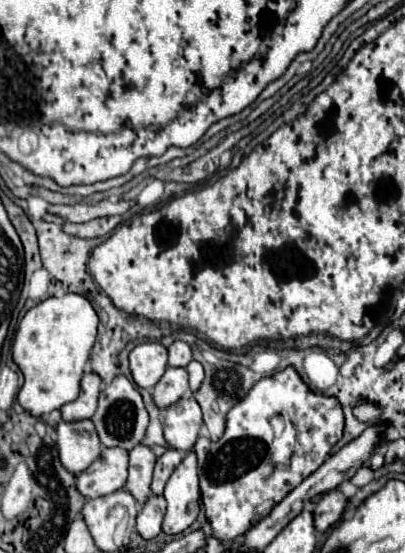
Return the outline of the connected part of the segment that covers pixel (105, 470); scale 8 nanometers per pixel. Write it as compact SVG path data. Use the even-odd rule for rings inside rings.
M103 447L97 461L77 475L77 491L87 497L103 497L123 489L127 479L127 451L119 447Z

